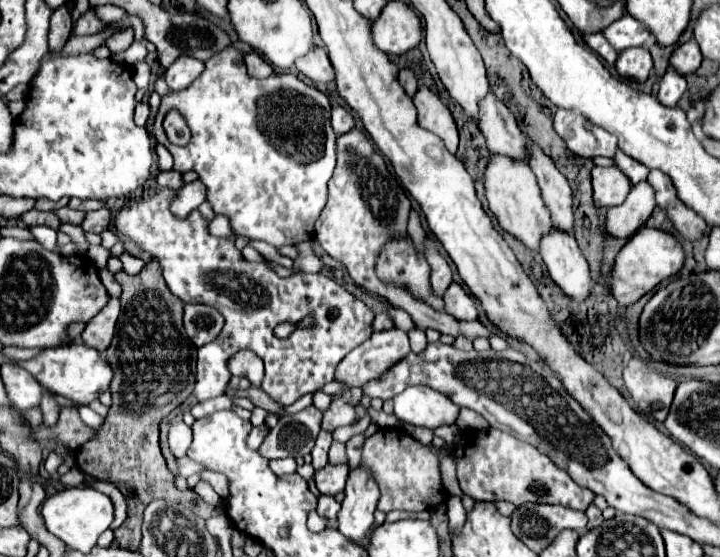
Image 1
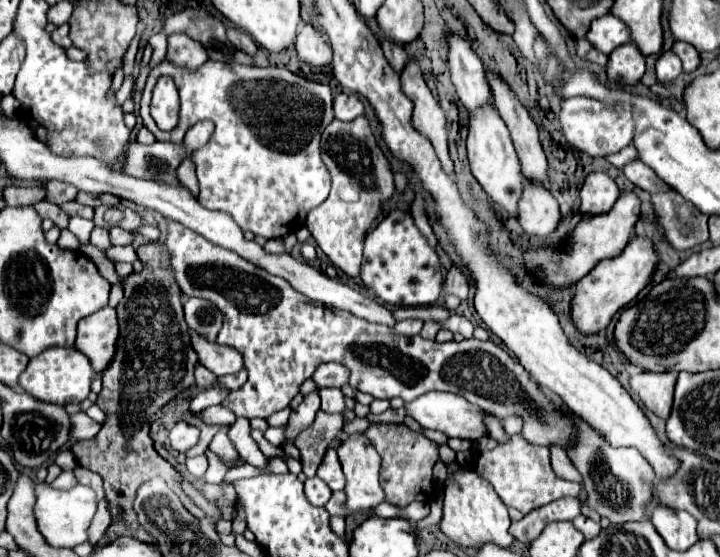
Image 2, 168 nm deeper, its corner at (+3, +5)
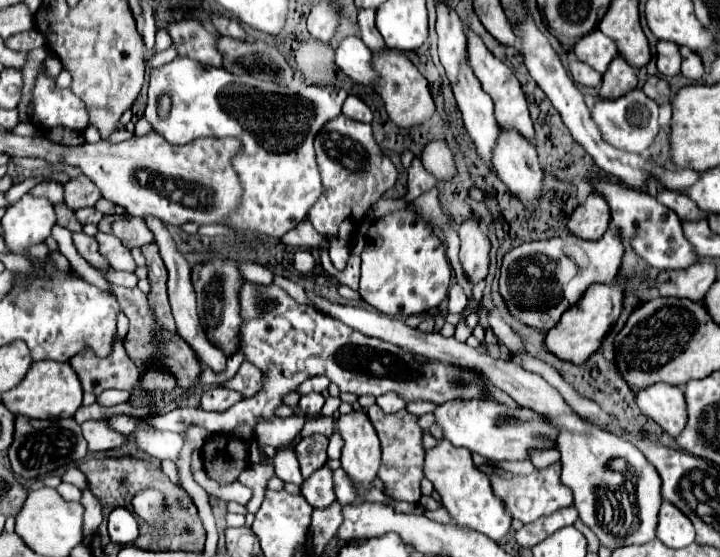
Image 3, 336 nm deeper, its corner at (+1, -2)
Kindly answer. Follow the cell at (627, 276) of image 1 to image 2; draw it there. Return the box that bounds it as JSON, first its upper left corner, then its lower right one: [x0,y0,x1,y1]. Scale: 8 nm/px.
[570,238,658,336]

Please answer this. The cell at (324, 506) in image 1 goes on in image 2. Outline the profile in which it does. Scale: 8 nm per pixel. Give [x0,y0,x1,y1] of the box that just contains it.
[304,476,332,506]

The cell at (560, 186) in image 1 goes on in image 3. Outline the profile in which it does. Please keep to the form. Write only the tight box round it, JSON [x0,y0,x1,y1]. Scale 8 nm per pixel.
[466,31,534,141]

